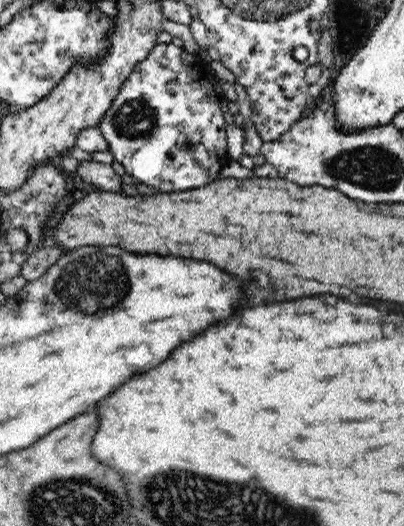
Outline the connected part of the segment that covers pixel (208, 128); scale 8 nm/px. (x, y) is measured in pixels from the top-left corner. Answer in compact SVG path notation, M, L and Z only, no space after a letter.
M173 42L156 44L153 50L146 56L146 59L137 63L136 67L130 72L128 79L126 79L123 87L118 92L116 99L110 105L111 108L106 111L97 126L100 128L104 138L108 140L110 152L114 155L115 161L121 163L125 167L127 174L134 177L138 183L144 183L148 186L150 185L150 187L158 187L162 192L193 190L216 181L220 171L222 171L222 168L230 160L226 147L227 125L222 114L222 109L220 108L220 94L216 93L218 80L216 74L214 74L214 70L198 54L190 54L183 46L178 47Z

